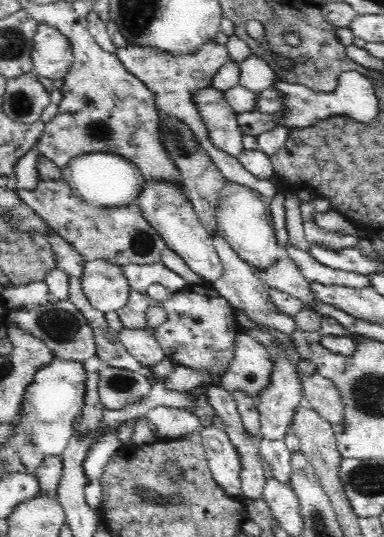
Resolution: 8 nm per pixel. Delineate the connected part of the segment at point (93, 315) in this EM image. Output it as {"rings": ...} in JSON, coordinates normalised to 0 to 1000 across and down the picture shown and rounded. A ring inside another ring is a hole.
{"rings":[[[182,518],[180,559],[224,588],[229,601],[245,615],[250,661],[260,661],[260,669],[271,672],[276,682],[362,693],[393,709],[393,685],[365,682],[362,674],[346,669],[346,663],[331,654],[318,635],[313,635],[310,620],[286,613],[273,585],[253,577],[224,553],[224,547],[219,547],[211,523]]]}

